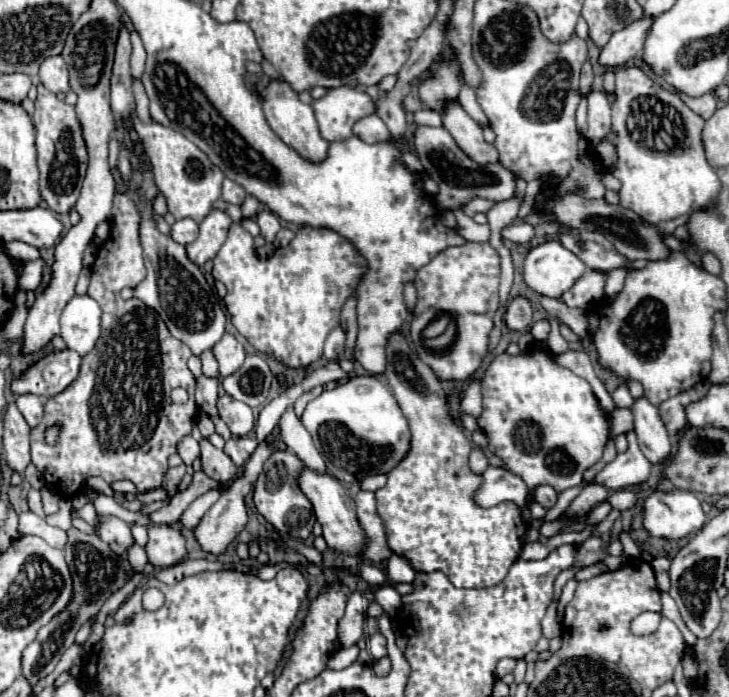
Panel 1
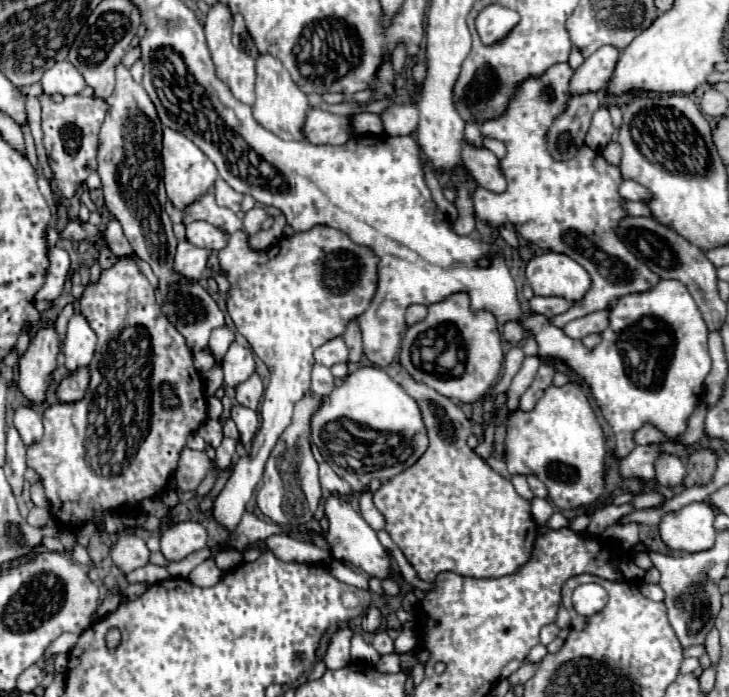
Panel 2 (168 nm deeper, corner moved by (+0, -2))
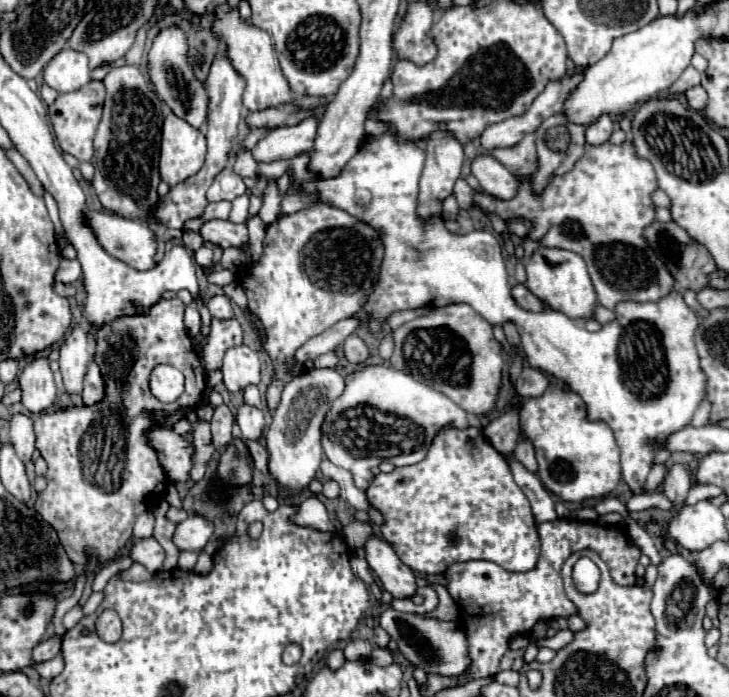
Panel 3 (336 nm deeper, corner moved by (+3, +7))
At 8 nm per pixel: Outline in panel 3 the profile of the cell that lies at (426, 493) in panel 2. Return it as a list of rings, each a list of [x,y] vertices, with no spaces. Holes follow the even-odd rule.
[[[453,425],[439,429],[423,461],[411,467],[397,467],[389,475],[379,473],[371,481],[369,503],[383,515],[383,539],[393,545],[399,559],[415,573],[443,573],[447,565],[455,561],[473,559],[493,561],[507,571],[529,571],[537,563],[539,535],[529,499],[513,481],[511,467],[505,457],[495,451],[493,445],[479,435],[479,431],[459,429]]]

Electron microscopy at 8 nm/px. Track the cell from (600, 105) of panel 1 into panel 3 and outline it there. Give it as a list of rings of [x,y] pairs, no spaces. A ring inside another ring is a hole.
[[[605,113],[605,115],[601,115],[597,121],[593,121],[593,123],[587,127],[587,143],[591,143],[591,145],[601,145],[601,143],[609,141],[611,131],[613,131],[613,119]]]

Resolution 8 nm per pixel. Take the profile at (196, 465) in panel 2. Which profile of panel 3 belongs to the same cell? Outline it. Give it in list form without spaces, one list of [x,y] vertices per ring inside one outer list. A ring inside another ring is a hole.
[[[155,429],[155,433],[151,433],[151,445],[155,445],[159,461],[173,483],[191,481],[195,449],[183,435],[169,429]]]

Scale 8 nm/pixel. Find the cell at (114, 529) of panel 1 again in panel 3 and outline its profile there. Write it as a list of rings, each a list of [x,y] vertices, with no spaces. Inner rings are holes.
[[[147,537],[147,539],[135,539],[133,541],[129,557],[135,563],[141,563],[149,573],[157,573],[163,567],[165,553],[163,553],[161,545],[153,537]]]

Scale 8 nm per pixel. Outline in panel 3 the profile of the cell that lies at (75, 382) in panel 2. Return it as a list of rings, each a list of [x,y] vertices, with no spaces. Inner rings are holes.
[[[91,361],[83,379],[81,399],[85,405],[93,405],[95,401],[99,401],[99,397],[103,397],[103,379],[99,377],[99,367]]]

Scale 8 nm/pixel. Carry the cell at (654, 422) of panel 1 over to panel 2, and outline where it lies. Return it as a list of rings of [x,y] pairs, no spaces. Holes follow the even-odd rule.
[[[664,454],[656,462],[656,482],[666,488],[678,488],[686,478],[686,466],[680,458]]]

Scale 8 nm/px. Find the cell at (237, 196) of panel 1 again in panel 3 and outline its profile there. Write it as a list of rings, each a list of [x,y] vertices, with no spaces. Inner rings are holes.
[[[225,167],[213,181],[213,185],[207,191],[207,199],[209,201],[233,201],[239,195],[245,195],[247,187],[243,183],[243,179],[233,173],[229,167]]]

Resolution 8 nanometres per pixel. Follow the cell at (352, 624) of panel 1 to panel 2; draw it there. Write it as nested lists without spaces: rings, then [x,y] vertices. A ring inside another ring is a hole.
[[[346,628],[334,634],[324,656],[326,668],[336,670],[336,668],[344,668],[350,662],[350,638],[352,638],[352,632]]]

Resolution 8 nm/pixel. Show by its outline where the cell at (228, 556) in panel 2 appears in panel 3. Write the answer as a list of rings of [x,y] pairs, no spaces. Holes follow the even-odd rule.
[[[183,551],[183,553],[179,555],[179,567],[181,567],[183,571],[191,571],[191,569],[195,567],[195,563],[197,563],[197,557],[199,557],[199,553]]]

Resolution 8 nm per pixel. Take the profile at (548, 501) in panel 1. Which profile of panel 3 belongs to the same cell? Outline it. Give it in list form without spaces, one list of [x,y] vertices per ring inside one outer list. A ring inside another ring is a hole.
[[[521,439],[513,451],[513,457],[531,473],[537,473],[537,461],[535,461],[535,451],[533,445],[527,439]]]

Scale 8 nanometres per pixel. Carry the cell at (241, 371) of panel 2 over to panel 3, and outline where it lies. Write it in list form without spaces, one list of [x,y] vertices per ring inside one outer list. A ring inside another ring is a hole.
[[[247,345],[231,347],[223,357],[223,383],[229,391],[241,391],[247,385],[257,385],[259,375],[259,357]]]

